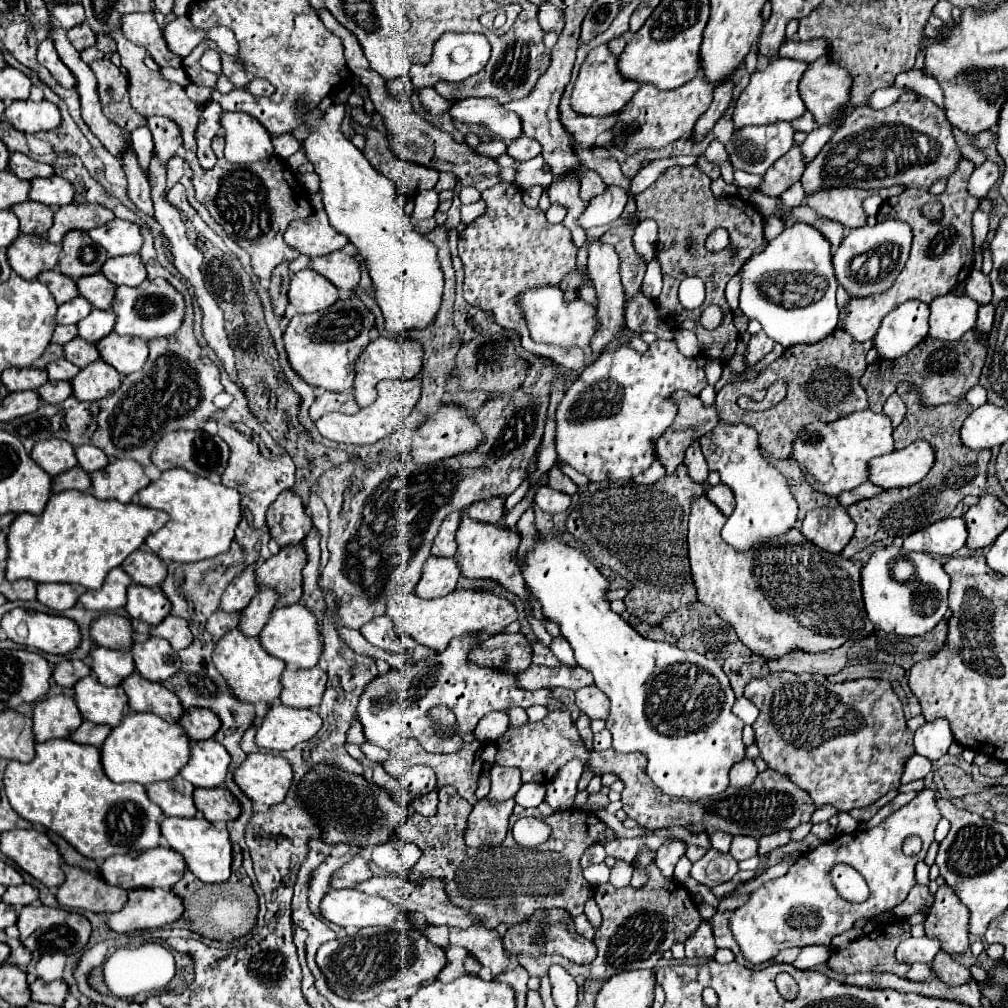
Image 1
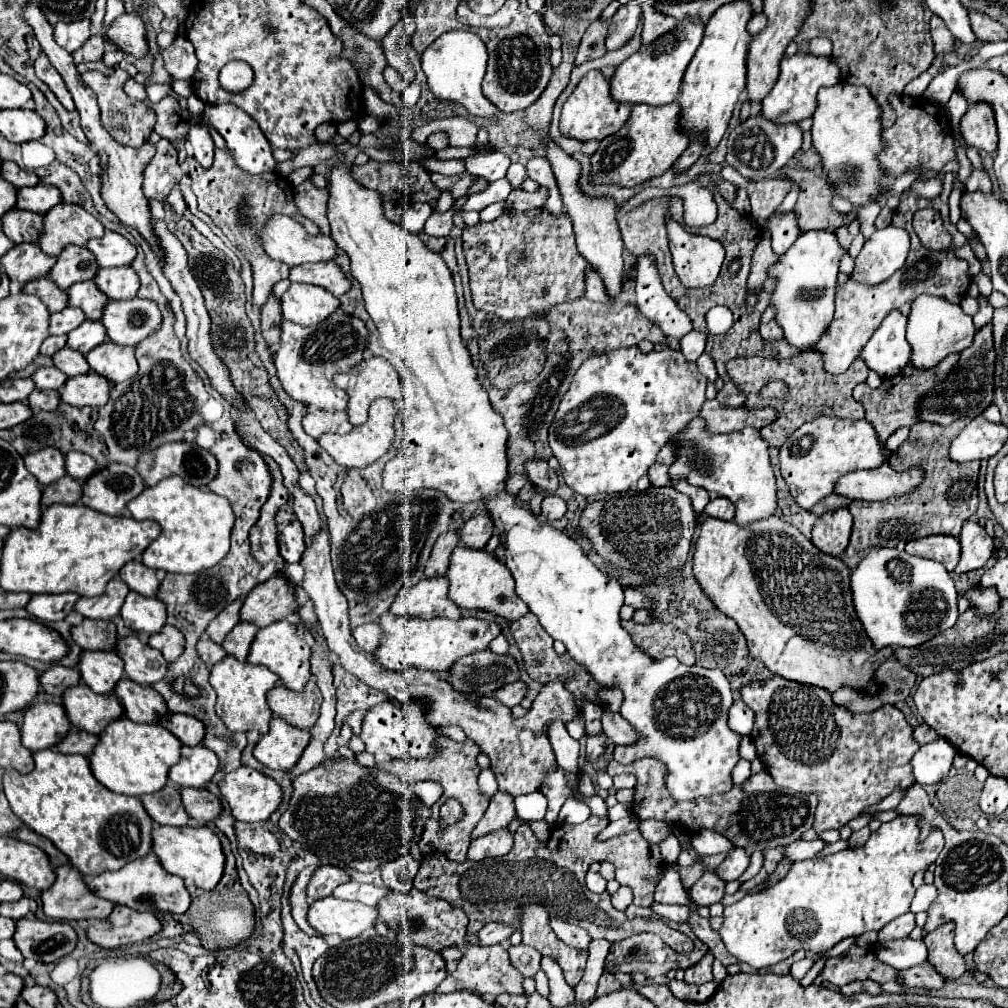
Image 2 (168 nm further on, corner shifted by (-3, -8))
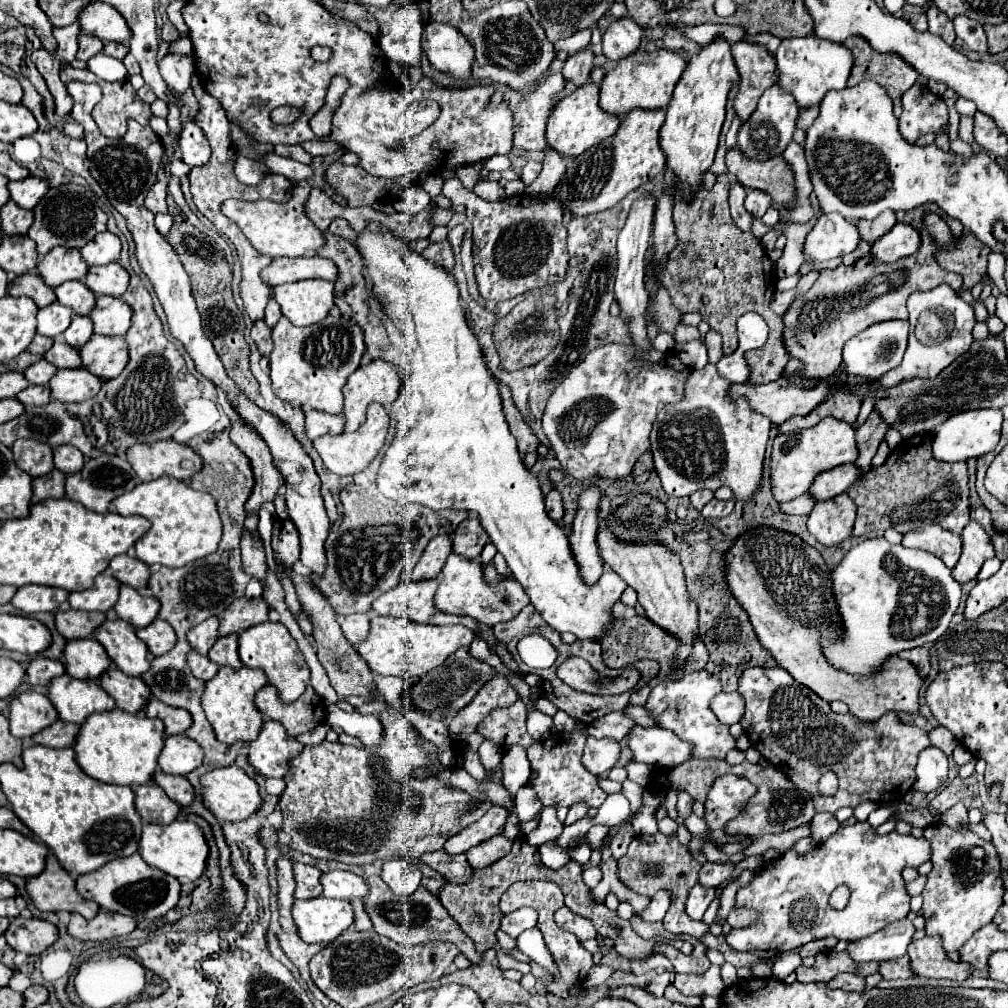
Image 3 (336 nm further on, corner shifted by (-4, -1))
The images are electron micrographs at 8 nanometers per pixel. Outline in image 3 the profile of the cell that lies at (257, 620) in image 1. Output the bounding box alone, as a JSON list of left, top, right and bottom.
[208,634,242,670]

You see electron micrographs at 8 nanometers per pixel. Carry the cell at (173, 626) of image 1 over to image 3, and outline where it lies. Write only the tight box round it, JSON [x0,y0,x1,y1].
[136,620,176,656]

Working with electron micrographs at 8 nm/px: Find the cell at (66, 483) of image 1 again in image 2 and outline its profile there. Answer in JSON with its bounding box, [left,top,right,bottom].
[41,475,83,507]

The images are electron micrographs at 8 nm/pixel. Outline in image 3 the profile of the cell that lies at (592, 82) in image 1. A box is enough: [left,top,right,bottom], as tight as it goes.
[546,82,620,156]

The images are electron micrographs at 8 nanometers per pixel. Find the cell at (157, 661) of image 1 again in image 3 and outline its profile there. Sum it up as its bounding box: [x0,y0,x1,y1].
[94,620,150,676]

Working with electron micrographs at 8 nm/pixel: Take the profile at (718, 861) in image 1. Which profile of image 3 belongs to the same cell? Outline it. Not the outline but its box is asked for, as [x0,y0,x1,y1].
[686,884,716,920]

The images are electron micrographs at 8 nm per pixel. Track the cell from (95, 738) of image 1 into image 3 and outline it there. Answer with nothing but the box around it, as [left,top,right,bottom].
[32,720,80,748]

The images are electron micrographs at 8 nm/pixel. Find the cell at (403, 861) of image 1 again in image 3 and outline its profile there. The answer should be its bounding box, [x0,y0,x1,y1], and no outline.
[380,858,422,896]

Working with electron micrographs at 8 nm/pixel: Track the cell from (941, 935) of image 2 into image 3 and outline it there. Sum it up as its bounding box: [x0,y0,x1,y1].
[908,936,970,982]

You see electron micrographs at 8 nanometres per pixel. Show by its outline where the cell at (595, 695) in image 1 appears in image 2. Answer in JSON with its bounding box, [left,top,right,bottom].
[603,709,637,745]

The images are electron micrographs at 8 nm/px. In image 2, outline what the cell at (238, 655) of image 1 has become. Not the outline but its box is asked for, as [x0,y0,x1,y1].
[209,655,279,733]

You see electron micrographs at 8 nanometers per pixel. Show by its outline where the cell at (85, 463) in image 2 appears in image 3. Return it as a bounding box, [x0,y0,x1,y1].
[54,446,84,474]

